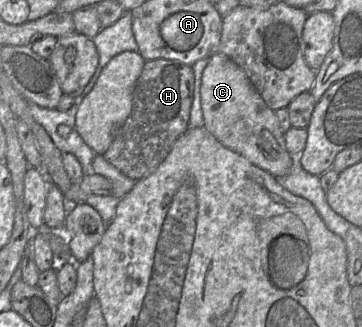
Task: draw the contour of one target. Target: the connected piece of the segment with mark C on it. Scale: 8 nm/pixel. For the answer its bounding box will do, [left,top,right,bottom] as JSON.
[201,52,295,177]

